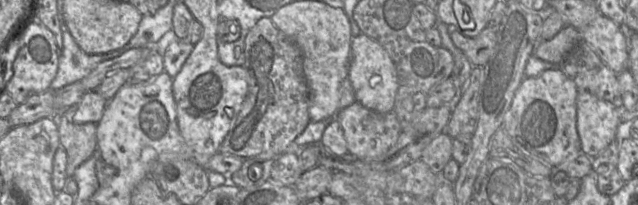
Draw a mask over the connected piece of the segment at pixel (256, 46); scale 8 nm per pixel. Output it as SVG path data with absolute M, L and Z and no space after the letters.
M264 17L249 30L245 37L245 63L248 71L248 91L242 108L222 141L218 152L232 154L242 158L253 158L262 153L273 153L280 156L292 147L293 141L309 124L309 88L303 72L303 56L297 44L281 32L271 21Z

